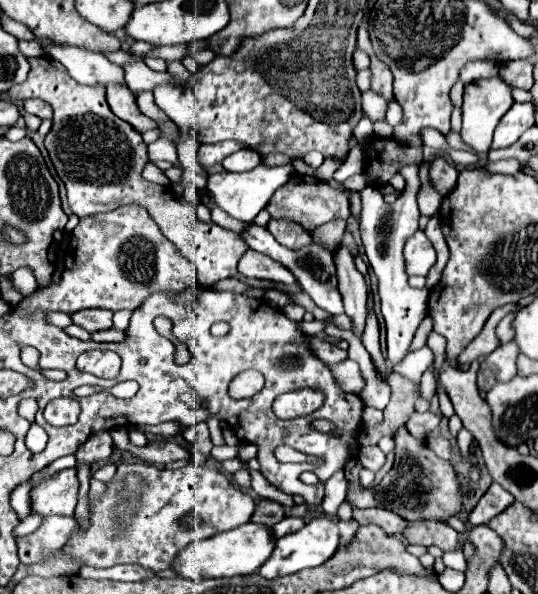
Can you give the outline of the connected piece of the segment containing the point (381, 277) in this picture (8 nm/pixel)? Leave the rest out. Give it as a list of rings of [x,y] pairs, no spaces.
[[[418,166],[401,168],[400,174],[406,180],[406,186],[398,200],[387,204],[383,195],[378,195],[378,212],[376,208],[362,208],[360,216],[360,236],[362,244],[366,248],[368,262],[380,282],[380,300],[382,300],[382,316],[386,320],[386,332],[388,332],[388,360],[390,364],[400,362],[408,354],[408,346],[414,338],[416,328],[426,318],[426,302],[428,302],[428,288],[418,290],[408,284],[408,274],[404,270],[404,256],[402,248],[406,240],[418,230],[418,192],[420,192],[420,176]]]

